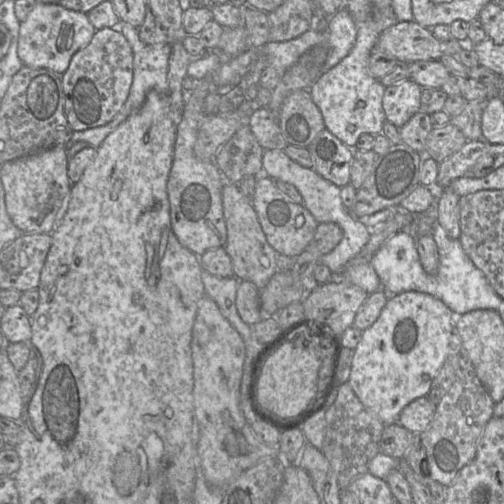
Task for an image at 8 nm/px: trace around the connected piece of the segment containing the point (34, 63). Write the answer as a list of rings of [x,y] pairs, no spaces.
[[[37,1],[27,17],[20,22],[18,56],[23,65],[29,68],[49,69],[58,75],[62,75],[67,70],[72,56],[89,44],[95,32],[96,29],[89,21],[86,13],[69,10],[58,4]]]

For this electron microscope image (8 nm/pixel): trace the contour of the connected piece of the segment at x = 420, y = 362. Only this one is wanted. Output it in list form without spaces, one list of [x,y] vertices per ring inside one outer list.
[[[406,291],[399,293],[395,296],[391,296],[385,307],[383,308],[379,318],[376,322],[365,329],[362,332],[361,340],[354,349],[354,355],[352,359],[351,372],[349,375],[348,383],[352,388],[353,392],[362,403],[362,405],[375,415],[384,425],[397,423],[398,417],[405,406],[413,402],[414,400],[427,396],[431,390],[431,385],[438,375],[440,369],[446,362],[449,354],[449,342],[451,335],[455,330],[453,330],[452,324],[452,311],[447,305],[445,305],[438,298],[429,295],[427,293],[417,292],[417,291]]]

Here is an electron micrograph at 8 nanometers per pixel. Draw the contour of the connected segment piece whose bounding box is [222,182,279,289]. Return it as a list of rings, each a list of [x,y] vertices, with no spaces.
[[[225,182],[222,209],[227,229],[224,248],[231,259],[234,277],[253,283],[258,289],[264,288],[278,272],[276,258],[279,253],[267,242],[252,203],[244,198],[236,184]]]

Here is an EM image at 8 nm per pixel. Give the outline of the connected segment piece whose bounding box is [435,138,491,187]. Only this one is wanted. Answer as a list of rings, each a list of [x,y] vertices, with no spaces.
[[[483,138],[468,141],[459,151],[439,163],[435,185],[447,187],[451,182],[464,176],[485,153],[491,144]]]

